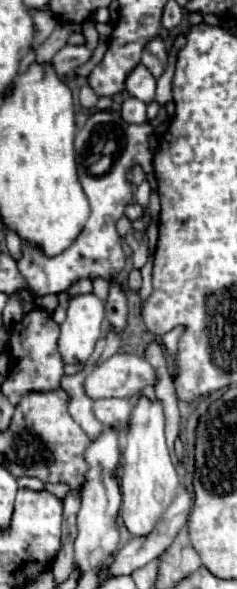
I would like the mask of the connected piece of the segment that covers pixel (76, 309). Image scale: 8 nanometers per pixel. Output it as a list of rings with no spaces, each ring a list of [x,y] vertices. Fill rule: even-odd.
[[[83,294],[69,302],[67,318],[61,324],[61,334],[59,334],[59,354],[65,364],[85,364],[87,362],[87,358],[91,356],[101,336],[103,318],[105,318],[105,306],[95,294]]]

